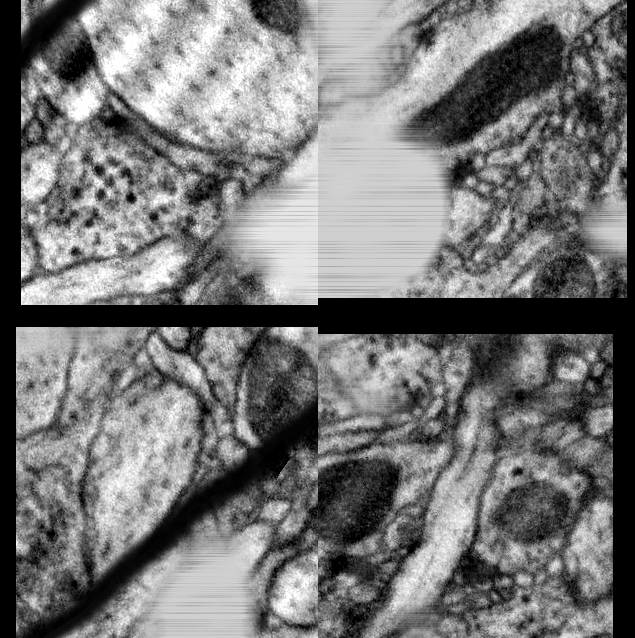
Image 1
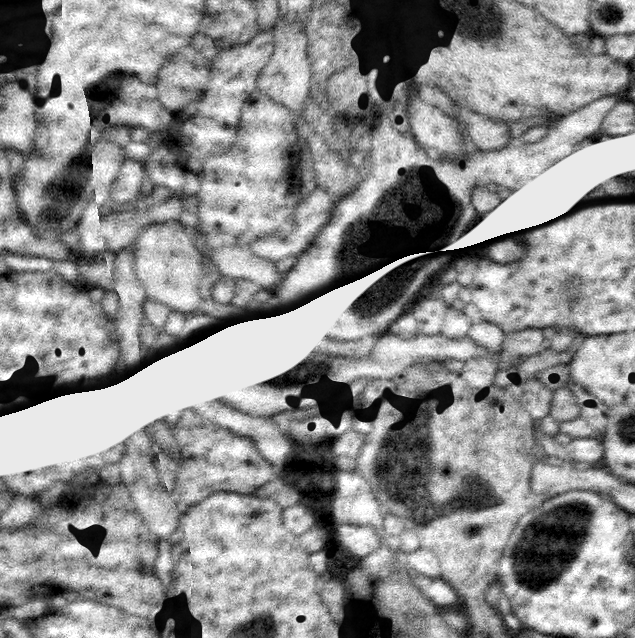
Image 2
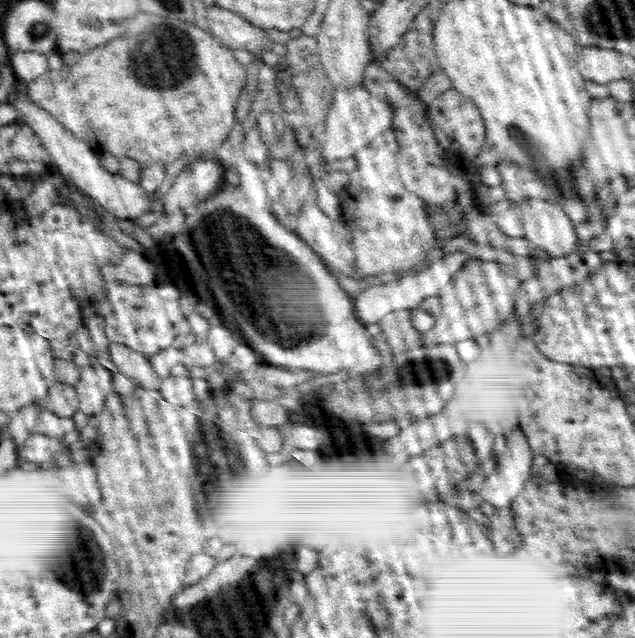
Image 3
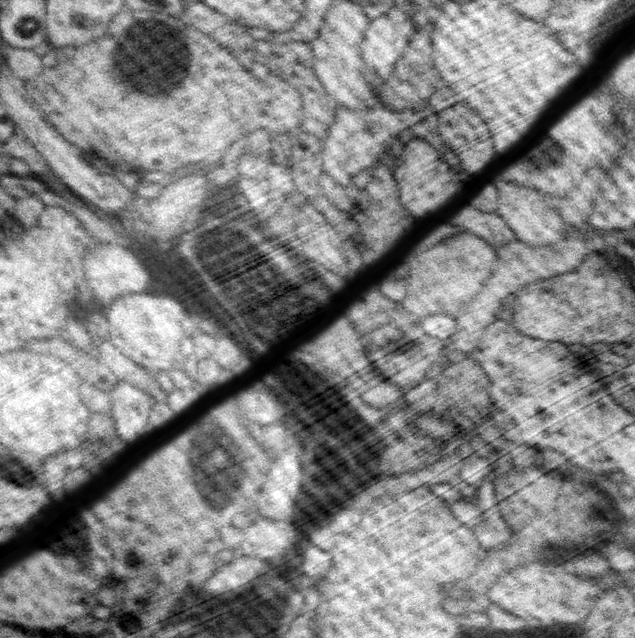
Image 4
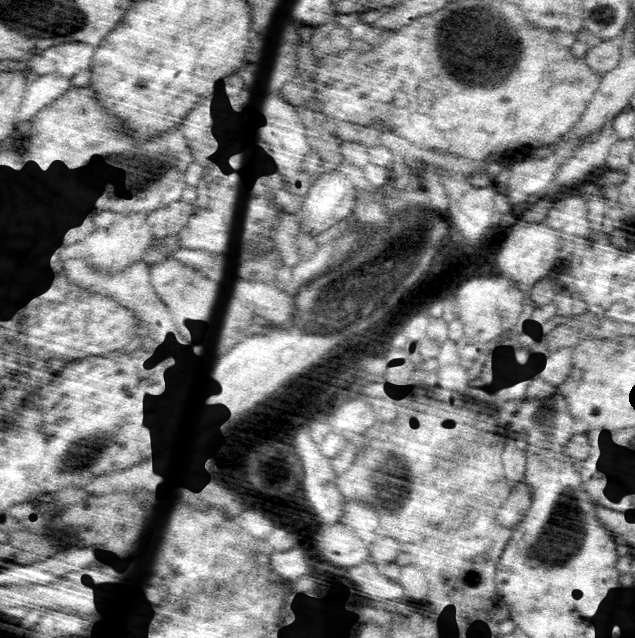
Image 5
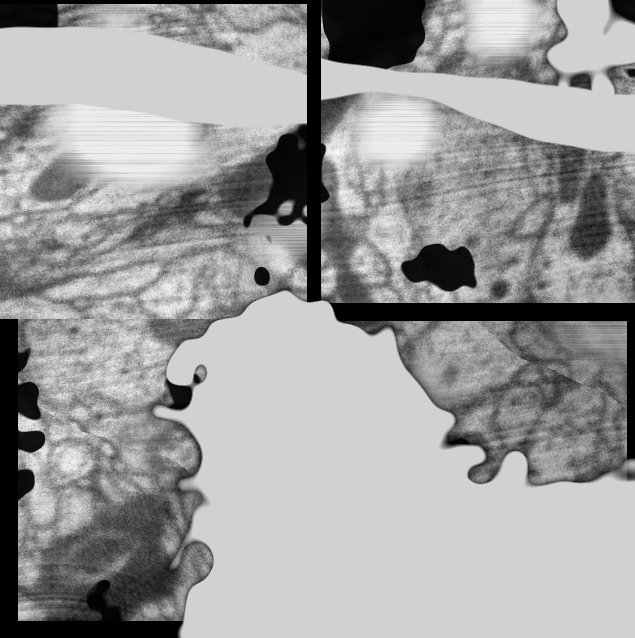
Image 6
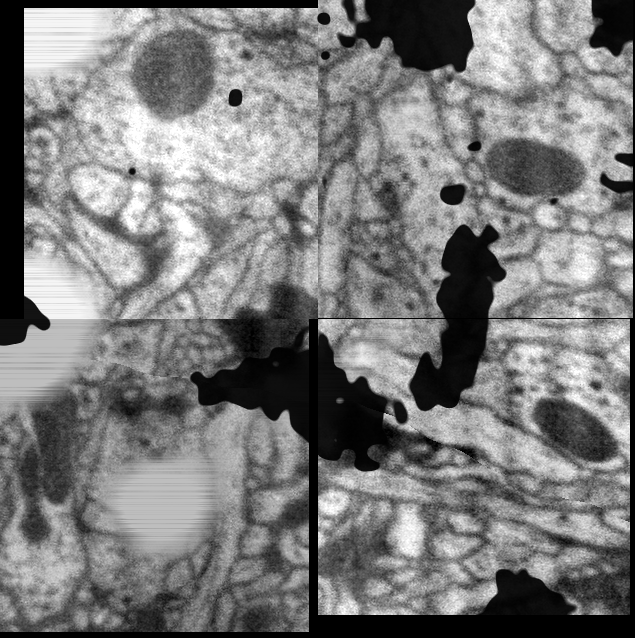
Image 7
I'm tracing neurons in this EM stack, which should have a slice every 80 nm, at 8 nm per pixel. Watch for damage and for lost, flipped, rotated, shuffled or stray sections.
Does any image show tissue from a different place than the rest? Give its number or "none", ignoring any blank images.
1

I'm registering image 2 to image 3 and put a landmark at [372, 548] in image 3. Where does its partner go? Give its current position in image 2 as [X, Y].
[255, 554]

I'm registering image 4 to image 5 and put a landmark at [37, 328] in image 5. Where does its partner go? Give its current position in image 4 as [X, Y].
[605, 313]

